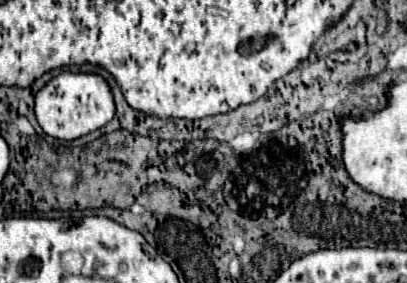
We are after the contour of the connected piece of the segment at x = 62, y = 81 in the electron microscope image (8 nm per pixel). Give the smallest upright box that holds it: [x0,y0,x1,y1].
[35,72,113,140]

